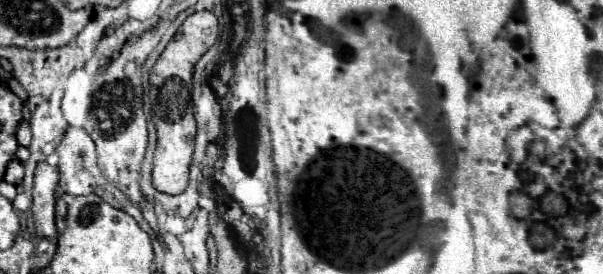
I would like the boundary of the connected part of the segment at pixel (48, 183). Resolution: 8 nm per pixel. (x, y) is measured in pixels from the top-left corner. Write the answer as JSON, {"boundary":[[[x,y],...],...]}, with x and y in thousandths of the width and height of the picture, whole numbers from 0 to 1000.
{"boundary":[[[73,588],[60,602],[56,624],[56,690],[53,690],[53,799],[60,821],[63,865],[93,865],[90,821],[90,748],[96,704],[96,609],[86,609]]]}

